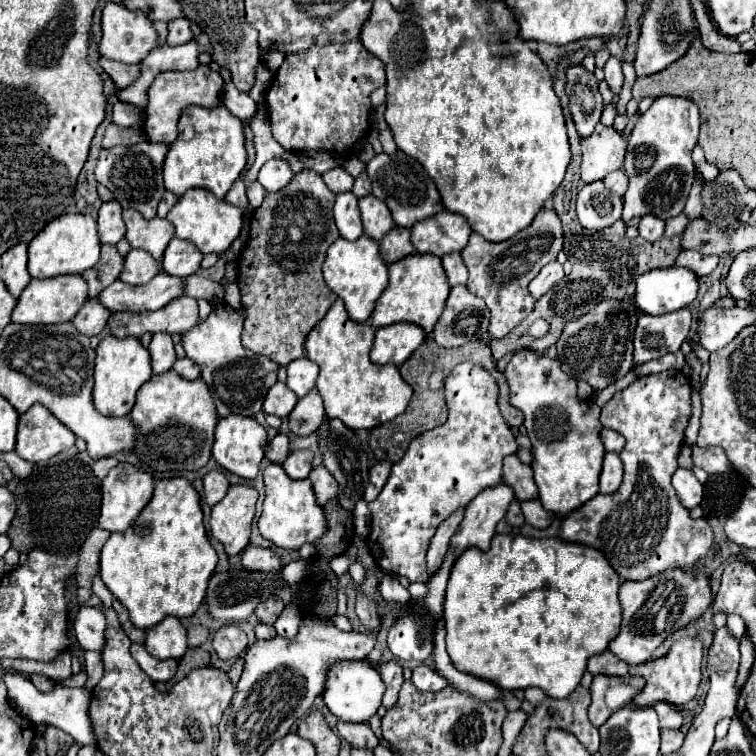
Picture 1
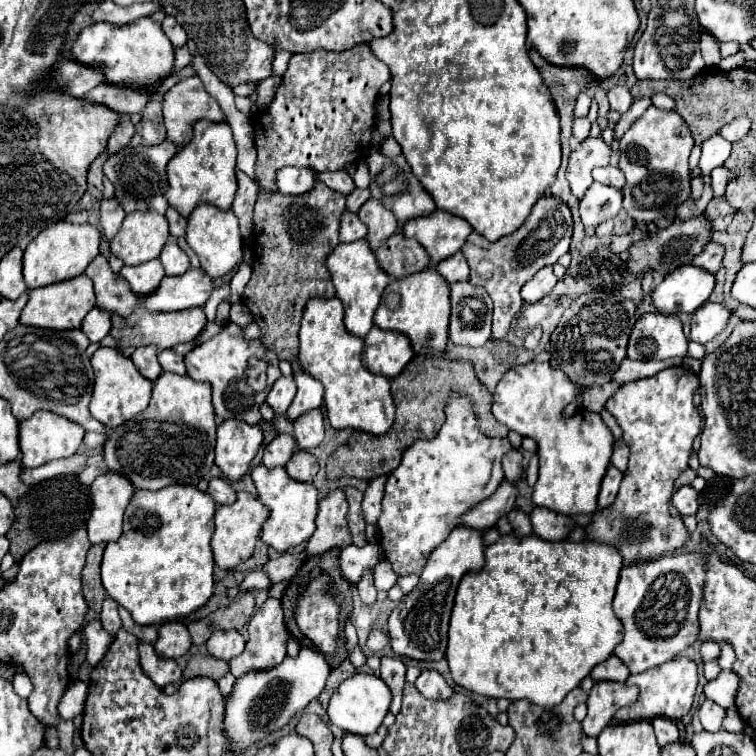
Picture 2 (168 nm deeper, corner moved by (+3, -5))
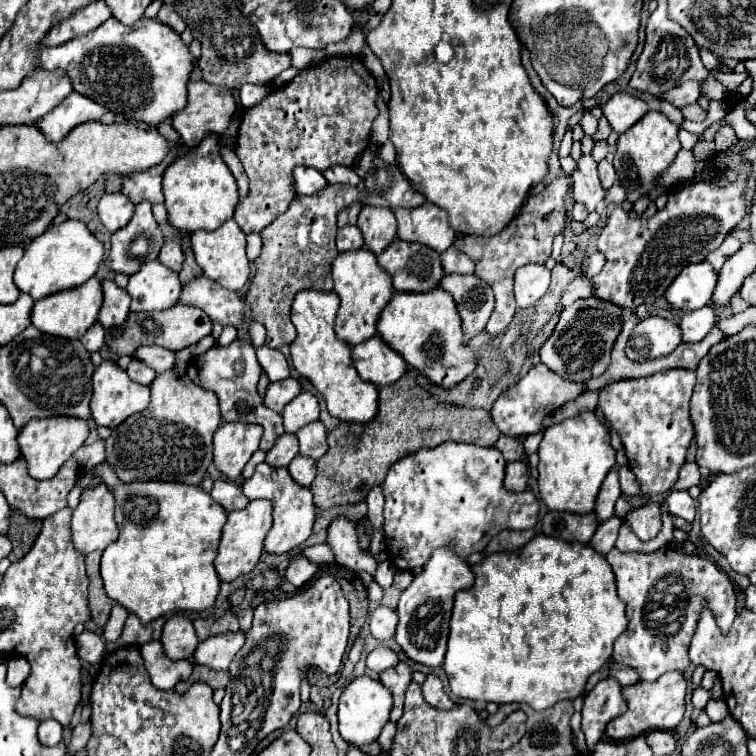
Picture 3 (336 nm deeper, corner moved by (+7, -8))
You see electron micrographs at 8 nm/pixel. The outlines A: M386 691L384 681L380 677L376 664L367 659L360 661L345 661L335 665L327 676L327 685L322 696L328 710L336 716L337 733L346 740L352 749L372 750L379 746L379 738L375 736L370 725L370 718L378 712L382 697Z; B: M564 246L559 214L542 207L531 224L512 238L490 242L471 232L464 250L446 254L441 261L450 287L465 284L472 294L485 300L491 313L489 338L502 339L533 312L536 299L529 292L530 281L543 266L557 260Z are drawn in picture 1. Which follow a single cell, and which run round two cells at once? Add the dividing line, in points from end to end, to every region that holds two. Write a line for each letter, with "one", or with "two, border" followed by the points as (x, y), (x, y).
A: two, border (338, 721), (352, 722), (366, 723)
B: two, border (461, 252), (461, 258), (468, 271), (467, 284)

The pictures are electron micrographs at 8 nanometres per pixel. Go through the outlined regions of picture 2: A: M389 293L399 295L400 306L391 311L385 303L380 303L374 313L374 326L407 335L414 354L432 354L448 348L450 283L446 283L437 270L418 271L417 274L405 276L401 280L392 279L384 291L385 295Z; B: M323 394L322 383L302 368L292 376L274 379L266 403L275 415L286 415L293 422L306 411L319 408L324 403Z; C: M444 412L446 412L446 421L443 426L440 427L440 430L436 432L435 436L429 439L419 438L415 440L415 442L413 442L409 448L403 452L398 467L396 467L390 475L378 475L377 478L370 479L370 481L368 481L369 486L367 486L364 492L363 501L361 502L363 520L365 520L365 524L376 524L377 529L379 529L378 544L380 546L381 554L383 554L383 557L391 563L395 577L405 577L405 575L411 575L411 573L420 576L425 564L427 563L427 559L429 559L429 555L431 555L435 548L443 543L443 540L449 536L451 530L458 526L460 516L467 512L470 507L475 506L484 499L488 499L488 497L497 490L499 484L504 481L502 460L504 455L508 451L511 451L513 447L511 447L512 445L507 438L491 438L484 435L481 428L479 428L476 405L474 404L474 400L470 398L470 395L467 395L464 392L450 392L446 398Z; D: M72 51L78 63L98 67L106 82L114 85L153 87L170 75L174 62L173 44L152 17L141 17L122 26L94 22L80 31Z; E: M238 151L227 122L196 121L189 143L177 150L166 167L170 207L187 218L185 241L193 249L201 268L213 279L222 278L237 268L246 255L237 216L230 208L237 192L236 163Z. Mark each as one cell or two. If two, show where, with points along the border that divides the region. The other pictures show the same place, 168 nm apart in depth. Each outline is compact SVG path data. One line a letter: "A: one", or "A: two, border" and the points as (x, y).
A: one
B: two, border (292, 376), (295, 384), (295, 393), (286, 409), (286, 414)
C: two, border (387, 476), (380, 502), (380, 515), (376, 524)
D: one
E: two, border (229, 210), (201, 202), (187, 218)

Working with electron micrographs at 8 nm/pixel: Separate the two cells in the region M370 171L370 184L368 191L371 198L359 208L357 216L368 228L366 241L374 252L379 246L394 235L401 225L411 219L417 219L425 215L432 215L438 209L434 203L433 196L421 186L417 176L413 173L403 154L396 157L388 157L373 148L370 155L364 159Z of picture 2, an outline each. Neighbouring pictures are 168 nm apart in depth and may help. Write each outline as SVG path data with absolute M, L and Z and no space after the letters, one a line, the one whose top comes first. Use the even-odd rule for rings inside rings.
M373 148L370 155L364 159L367 168L370 171L370 184L368 191L371 198L378 199L384 207L393 212L400 225L409 222L411 219L417 219L425 215L432 215L438 209L434 203L433 196L421 186L417 176L413 173L412 167L409 166L403 154L396 157L388 157Z
M376 198L365 201L359 208L357 216L368 228L366 241L374 252L385 240L394 235L398 229L401 229L401 225L393 212L384 207Z

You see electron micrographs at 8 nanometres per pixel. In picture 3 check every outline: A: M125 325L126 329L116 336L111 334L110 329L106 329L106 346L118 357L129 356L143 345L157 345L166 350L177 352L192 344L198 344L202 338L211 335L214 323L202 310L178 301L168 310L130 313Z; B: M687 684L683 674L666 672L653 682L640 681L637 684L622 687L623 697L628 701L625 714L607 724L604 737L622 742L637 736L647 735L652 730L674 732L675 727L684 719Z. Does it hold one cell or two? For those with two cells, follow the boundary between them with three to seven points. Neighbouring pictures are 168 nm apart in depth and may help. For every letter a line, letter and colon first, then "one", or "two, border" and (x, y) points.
A: one
B: one

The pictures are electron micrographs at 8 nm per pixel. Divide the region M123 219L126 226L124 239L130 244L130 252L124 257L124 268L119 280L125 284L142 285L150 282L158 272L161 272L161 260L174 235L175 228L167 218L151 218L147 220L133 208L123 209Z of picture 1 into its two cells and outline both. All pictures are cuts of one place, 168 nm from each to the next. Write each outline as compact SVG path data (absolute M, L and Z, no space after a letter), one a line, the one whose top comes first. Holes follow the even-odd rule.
M133 208L123 209L123 219L126 226L124 239L128 240L131 249L146 251L156 262L161 263L166 246L174 235L172 222L159 217L147 220Z
M133 248L124 257L124 268L119 280L125 284L142 285L150 282L158 272L161 272L161 263L156 262L148 252Z

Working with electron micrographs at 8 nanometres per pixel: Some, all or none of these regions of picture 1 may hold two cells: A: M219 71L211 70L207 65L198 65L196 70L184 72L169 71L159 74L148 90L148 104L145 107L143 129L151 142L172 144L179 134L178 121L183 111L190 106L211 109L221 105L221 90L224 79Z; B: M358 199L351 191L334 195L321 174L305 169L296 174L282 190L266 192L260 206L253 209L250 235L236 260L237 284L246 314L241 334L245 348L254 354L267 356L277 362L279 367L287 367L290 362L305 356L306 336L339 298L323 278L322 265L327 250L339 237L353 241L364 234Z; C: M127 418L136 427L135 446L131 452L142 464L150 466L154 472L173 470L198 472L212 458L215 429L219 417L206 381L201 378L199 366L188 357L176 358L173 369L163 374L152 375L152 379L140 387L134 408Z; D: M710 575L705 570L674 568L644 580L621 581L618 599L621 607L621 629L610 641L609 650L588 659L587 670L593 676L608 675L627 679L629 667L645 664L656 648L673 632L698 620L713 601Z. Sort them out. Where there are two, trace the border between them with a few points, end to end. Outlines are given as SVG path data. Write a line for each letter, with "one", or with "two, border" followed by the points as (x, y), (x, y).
A: one
B: two, border (336, 195), (332, 206), (332, 213), (340, 236)
C: two, border (172, 369), (188, 379), (200, 377)
D: two, border (609, 648), (619, 657), (628, 667)

